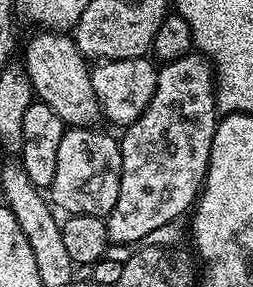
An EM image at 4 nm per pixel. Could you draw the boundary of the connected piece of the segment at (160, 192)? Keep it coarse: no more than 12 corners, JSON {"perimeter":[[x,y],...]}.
{"perimeter":[[198,53],[158,68],[119,139],[112,244],[194,208],[217,122]]}

